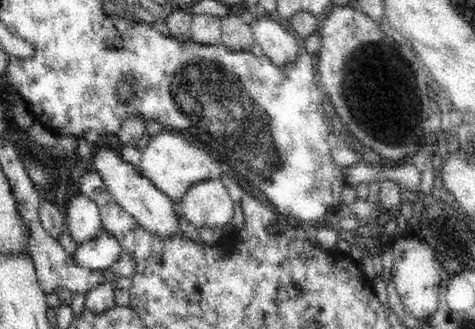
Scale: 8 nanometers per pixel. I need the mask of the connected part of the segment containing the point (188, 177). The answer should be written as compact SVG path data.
M159 132L152 137L142 150L137 168L140 176L147 178L159 191L174 201L180 201L195 184L223 176L220 164L210 154L187 142L183 135L169 132Z

